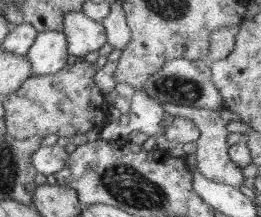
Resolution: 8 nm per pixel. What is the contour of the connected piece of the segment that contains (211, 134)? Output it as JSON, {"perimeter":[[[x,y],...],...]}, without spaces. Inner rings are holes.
{"perimeter":[[[176,103],[163,104],[163,109],[166,112],[167,118],[184,117],[194,121],[198,127],[199,138],[197,142],[196,166],[200,174],[214,182],[224,183],[233,187],[240,187],[244,184],[244,177],[242,175],[242,168],[240,168],[229,155],[229,146],[226,143],[226,136],[229,132],[227,129],[227,121],[220,117],[220,111],[191,107]]]}

